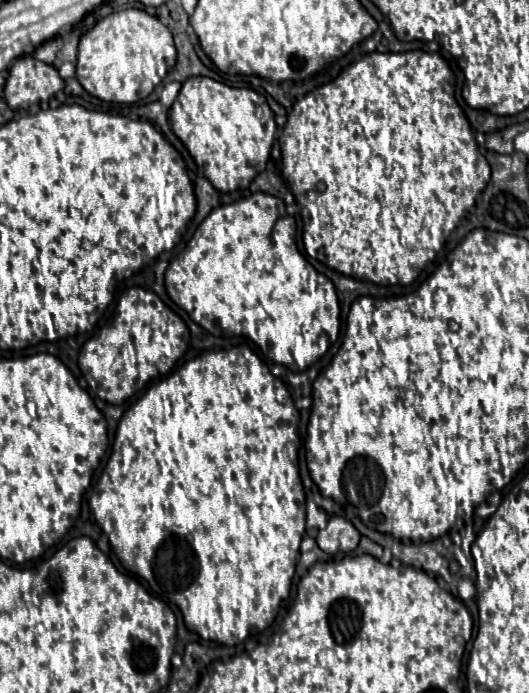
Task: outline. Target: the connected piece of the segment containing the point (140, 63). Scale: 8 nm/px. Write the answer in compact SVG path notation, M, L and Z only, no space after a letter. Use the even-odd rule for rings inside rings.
M138 8L118 10L100 18L80 36L76 78L84 90L100 100L132 104L144 100L176 64L172 32L156 18Z

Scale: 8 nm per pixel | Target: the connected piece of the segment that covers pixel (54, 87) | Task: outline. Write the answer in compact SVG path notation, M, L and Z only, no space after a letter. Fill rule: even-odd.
M28 54L16 58L10 66L4 100L12 110L30 110L34 104L46 104L62 88L64 80L58 76L58 70Z

